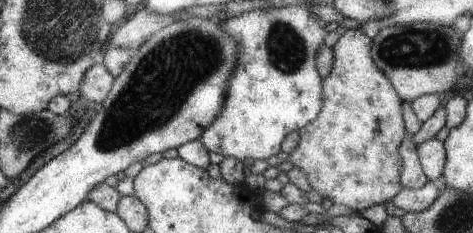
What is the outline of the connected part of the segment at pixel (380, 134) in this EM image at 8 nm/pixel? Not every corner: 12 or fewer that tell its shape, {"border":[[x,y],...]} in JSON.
{"border":[[346,30],[286,160],[354,212],[400,182],[400,94]]}

